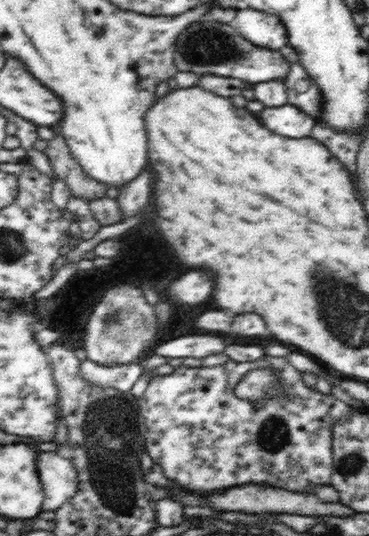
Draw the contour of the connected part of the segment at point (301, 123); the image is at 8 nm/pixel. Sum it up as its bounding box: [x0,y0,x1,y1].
[258,104,316,139]

